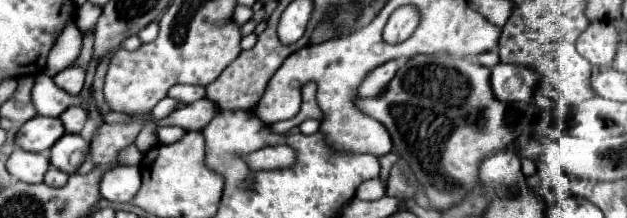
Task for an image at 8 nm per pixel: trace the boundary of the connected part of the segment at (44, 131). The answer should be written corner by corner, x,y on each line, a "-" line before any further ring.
36,115
34,119
22,125
22,129
16,135
16,145
26,151
42,153
42,151
48,151
64,133
66,131
60,119

